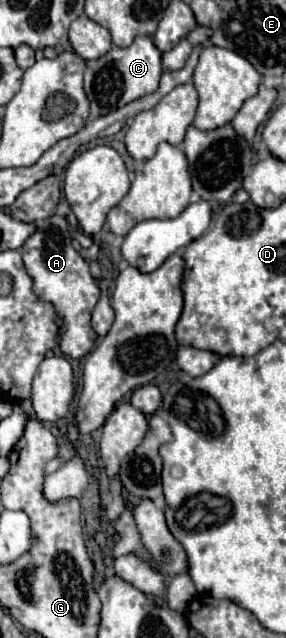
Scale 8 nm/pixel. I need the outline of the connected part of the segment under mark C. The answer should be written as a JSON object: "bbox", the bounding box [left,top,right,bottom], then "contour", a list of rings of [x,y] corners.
{"bbox":[84,36,162,118],"contour":[[[138,36],[132,46],[118,48],[112,46],[102,58],[86,62],[84,72],[84,90],[90,102],[90,118],[106,116],[146,94],[156,92],[158,80],[162,74],[162,62],[160,62],[160,50],[154,46],[150,36]]]}

